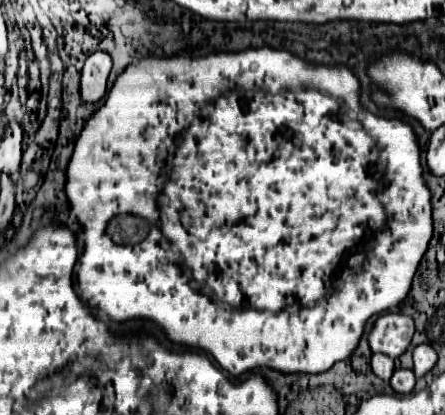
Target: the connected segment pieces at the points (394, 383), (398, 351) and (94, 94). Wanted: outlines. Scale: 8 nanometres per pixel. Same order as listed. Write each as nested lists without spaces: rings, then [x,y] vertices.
[[[397,369],[391,377],[391,387],[397,391],[397,393],[411,393],[415,385],[415,375],[411,369]]]
[[[385,313],[373,323],[373,329],[367,339],[373,353],[383,353],[395,359],[407,351],[413,333],[415,327],[409,315]]]
[[[95,51],[87,57],[81,71],[81,99],[83,103],[97,103],[107,91],[107,77],[111,71],[111,57],[105,51]]]

